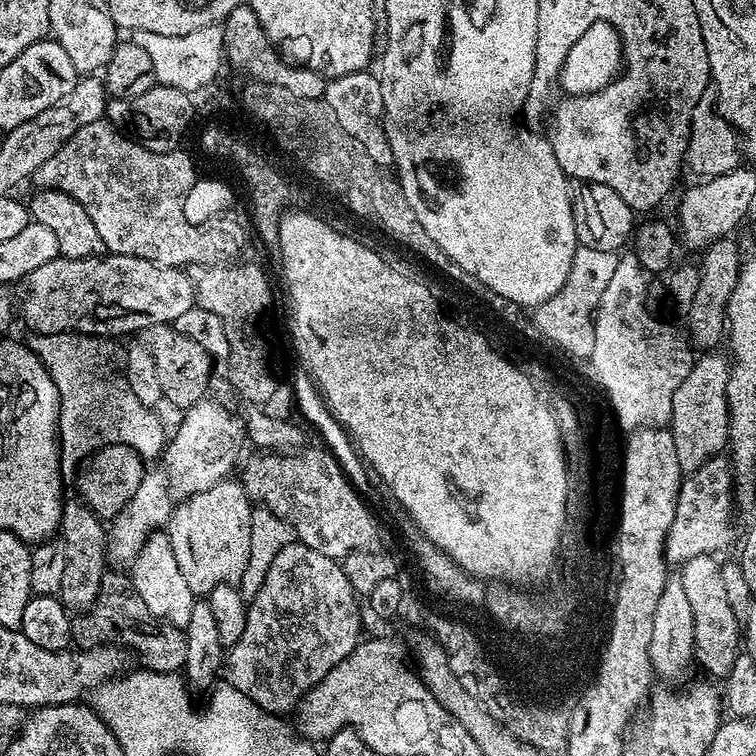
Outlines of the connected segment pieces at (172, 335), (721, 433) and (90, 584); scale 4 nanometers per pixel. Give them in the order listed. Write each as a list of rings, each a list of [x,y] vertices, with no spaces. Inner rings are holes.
[[[156,323],[141,329],[138,338],[150,350],[157,369],[161,397],[179,410],[187,410],[205,397],[214,360],[209,353],[185,335],[178,334],[175,325]]]
[[[704,354],[695,361],[673,392],[672,419],[670,431],[674,438],[674,450],[678,454],[681,473],[698,470],[707,460],[713,459],[720,446],[726,442],[726,401],[724,381],[726,379],[726,360],[716,354]]]
[[[83,502],[65,503],[60,513],[59,535],[64,535],[62,547],[66,566],[58,599],[69,613],[87,612],[100,593],[100,579],[106,575],[106,528],[101,517],[94,515]]]

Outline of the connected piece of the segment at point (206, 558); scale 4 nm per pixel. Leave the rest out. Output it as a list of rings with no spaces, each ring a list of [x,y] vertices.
[[[232,479],[219,480],[205,492],[196,492],[183,500],[173,509],[172,517],[166,525],[168,545],[174,550],[178,570],[186,581],[186,586],[190,586],[192,595],[197,598],[207,598],[219,584],[239,585],[246,570],[246,561],[250,559],[250,522],[254,504],[248,499],[243,483],[239,479]]]

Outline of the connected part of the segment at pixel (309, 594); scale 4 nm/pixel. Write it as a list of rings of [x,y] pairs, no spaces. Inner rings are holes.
[[[299,542],[278,550],[278,558],[270,562],[270,570],[258,594],[248,604],[246,630],[242,630],[242,638],[227,649],[227,683],[248,695],[269,714],[286,711],[290,702],[295,703],[301,694],[315,688],[326,673],[334,670],[338,662],[345,660],[356,649],[362,633],[356,629],[352,600],[350,582],[333,557],[318,554],[318,550],[310,550],[310,546]]]

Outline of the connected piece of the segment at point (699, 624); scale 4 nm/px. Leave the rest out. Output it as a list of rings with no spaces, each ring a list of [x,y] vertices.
[[[711,555],[694,556],[679,565],[678,579],[682,590],[686,590],[686,599],[690,602],[690,614],[694,618],[694,638],[696,650],[694,660],[706,668],[712,675],[727,678],[730,666],[742,644],[742,624],[738,612],[732,609],[732,600],[728,597],[728,588],[724,585],[724,576],[716,572],[716,564]]]

